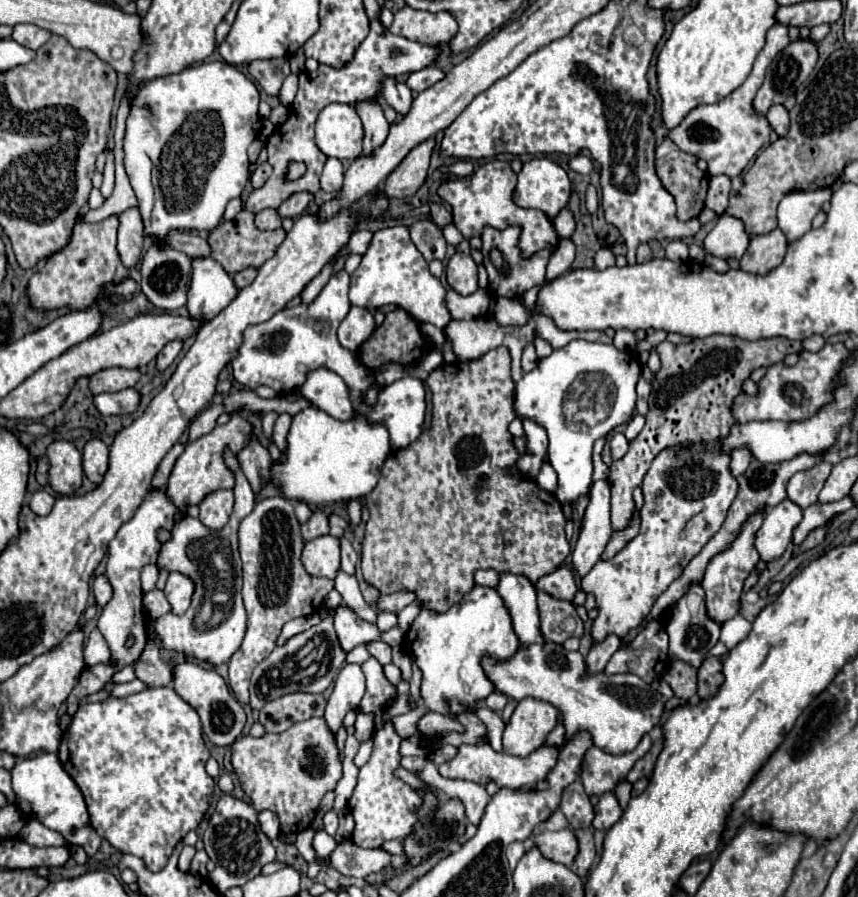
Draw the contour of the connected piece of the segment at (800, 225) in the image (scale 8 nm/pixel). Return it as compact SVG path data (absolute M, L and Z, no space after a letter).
M812 190L812 192L788 192L778 204L778 228L784 232L788 244L800 240L810 228L814 216L820 212L822 204L830 200L832 190Z

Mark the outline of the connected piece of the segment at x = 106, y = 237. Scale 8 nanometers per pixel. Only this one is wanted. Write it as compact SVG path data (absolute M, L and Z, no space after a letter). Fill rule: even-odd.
M110 216L96 224L78 222L74 226L70 242L54 252L46 264L30 278L26 296L30 306L36 310L56 310L62 306L74 310L86 310L102 298L102 288L106 284L118 284L126 280L128 270L122 266L118 252L116 252L116 230L118 218Z

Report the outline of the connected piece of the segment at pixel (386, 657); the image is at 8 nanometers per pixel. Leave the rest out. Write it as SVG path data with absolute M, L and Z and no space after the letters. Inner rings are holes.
M368 642L366 644L368 652L380 662L380 664L390 664L392 656L390 656L390 646L386 642Z

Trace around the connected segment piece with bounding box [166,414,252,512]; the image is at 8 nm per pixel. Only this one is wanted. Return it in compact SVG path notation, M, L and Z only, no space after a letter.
M234 414L234 416L230 416L228 424L216 426L210 434L206 434L194 442L188 442L188 446L184 448L184 452L180 454L180 458L174 464L172 474L168 478L168 486L166 486L166 496L176 506L178 512L184 512L192 504L198 506L214 490L234 486L234 474L230 474L230 470L226 470L226 464L222 462L222 450L226 446L230 446L234 452L242 450L242 446L246 446L246 434L250 434L250 432L252 432L250 424L240 414Z

